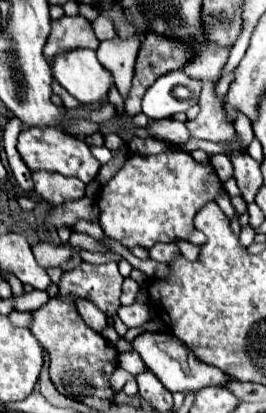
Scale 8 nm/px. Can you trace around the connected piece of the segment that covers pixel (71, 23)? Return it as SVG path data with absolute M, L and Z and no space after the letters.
M63 16L59 20L51 20L51 34L47 38L47 46L43 48L43 54L47 62L63 50L71 48L97 48L99 40L93 34L91 22L87 22L83 16Z

